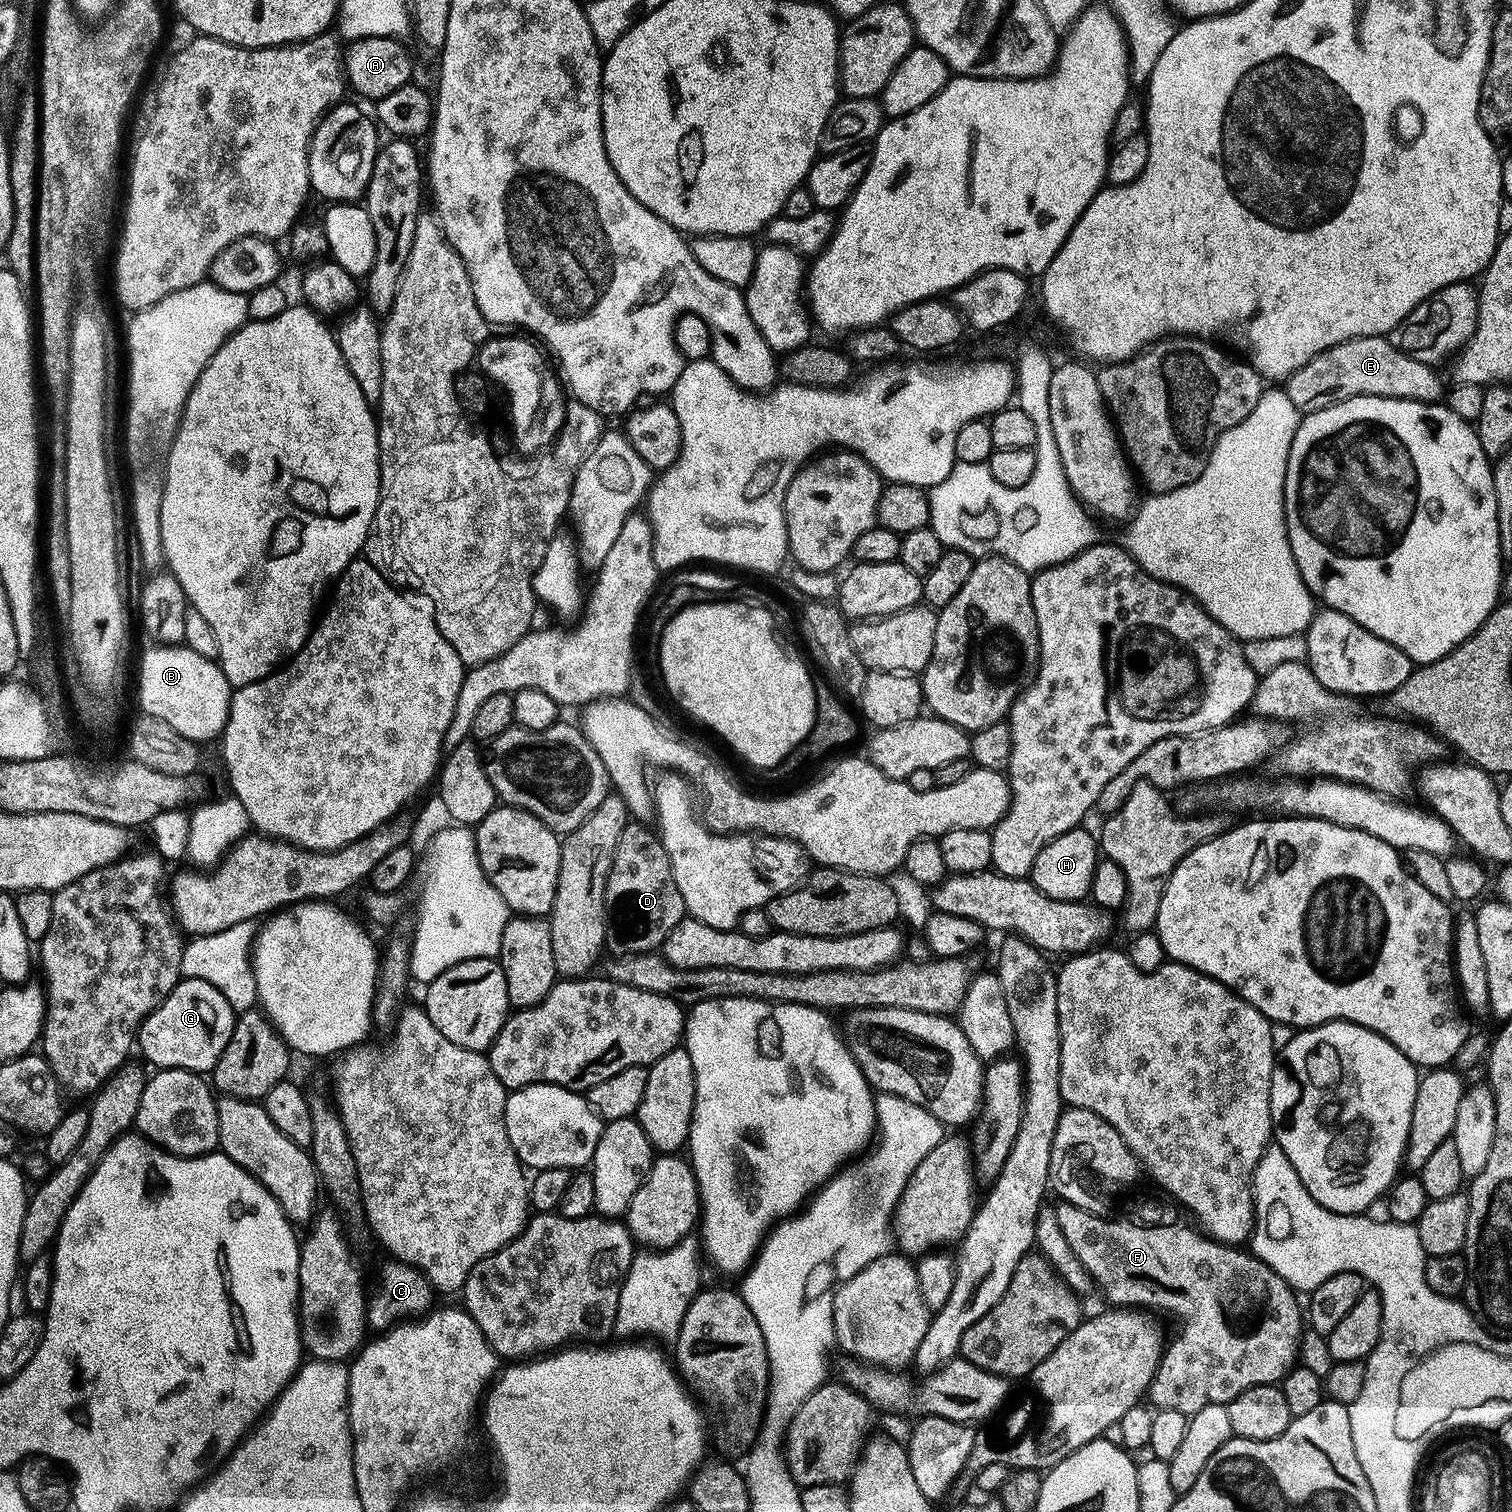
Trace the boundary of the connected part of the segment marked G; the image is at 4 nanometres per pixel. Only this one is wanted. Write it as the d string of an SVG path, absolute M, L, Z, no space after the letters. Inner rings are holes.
M181 979L175 990L141 1024L138 1052L149 1065L161 1068L184 1068L197 1074L211 1073L236 1025L237 1013L226 998L208 981Z

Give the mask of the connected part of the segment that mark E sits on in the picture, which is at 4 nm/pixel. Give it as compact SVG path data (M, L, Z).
M1363 336L1342 342L1306 362L1286 380L1290 402L1301 414L1317 412L1332 404L1341 404L1355 396L1381 396L1391 400L1417 400L1435 404L1441 399L1444 384L1437 369L1400 352L1391 339Z

